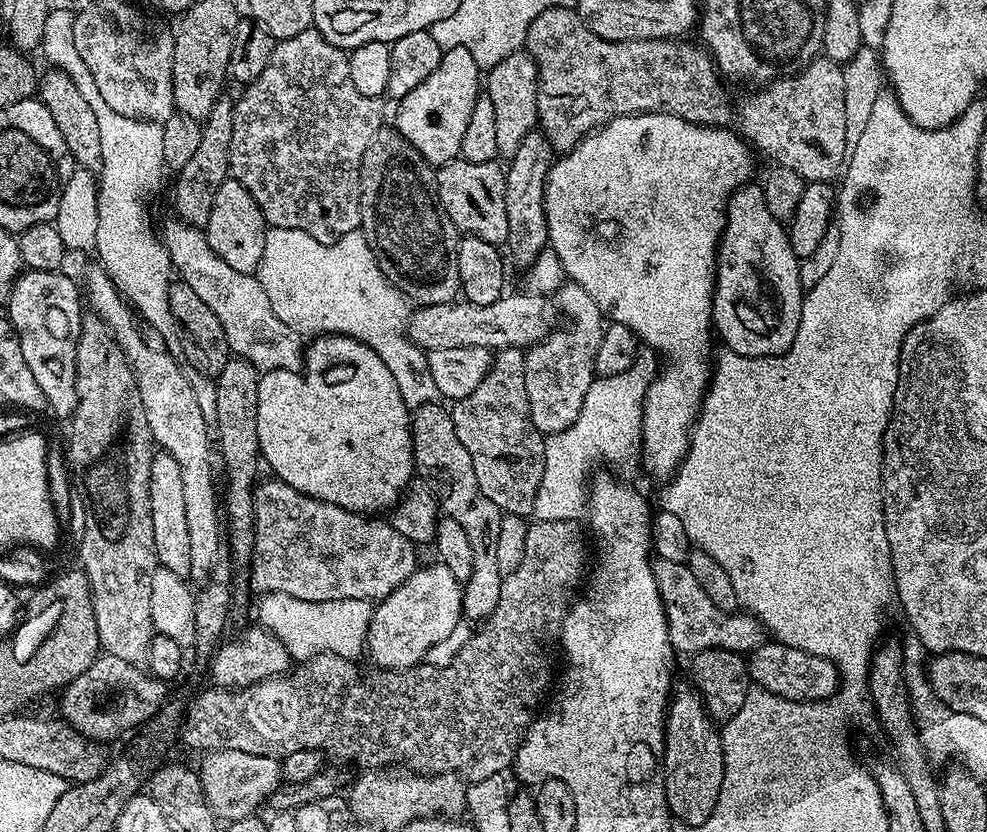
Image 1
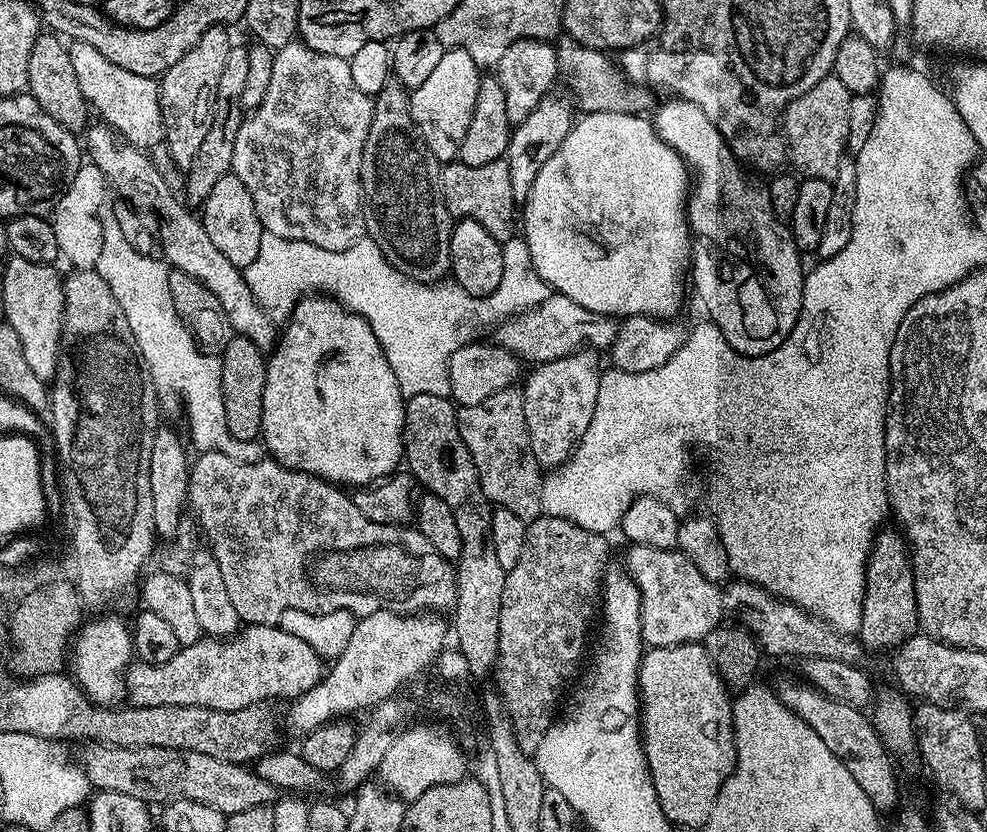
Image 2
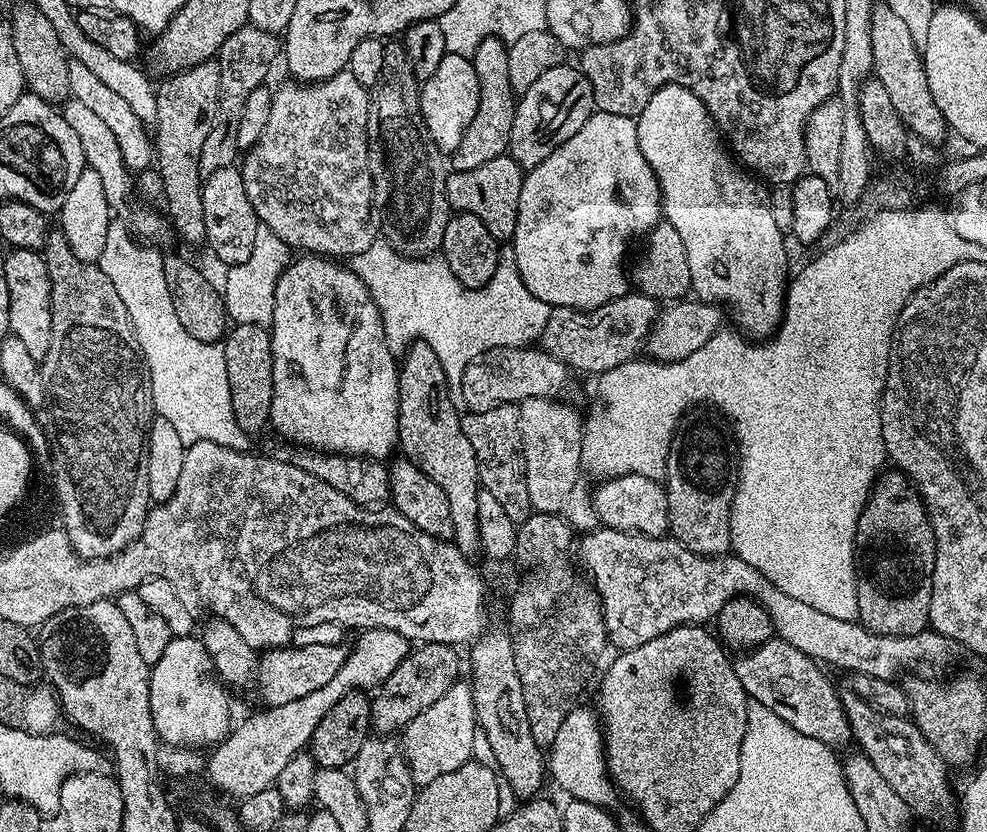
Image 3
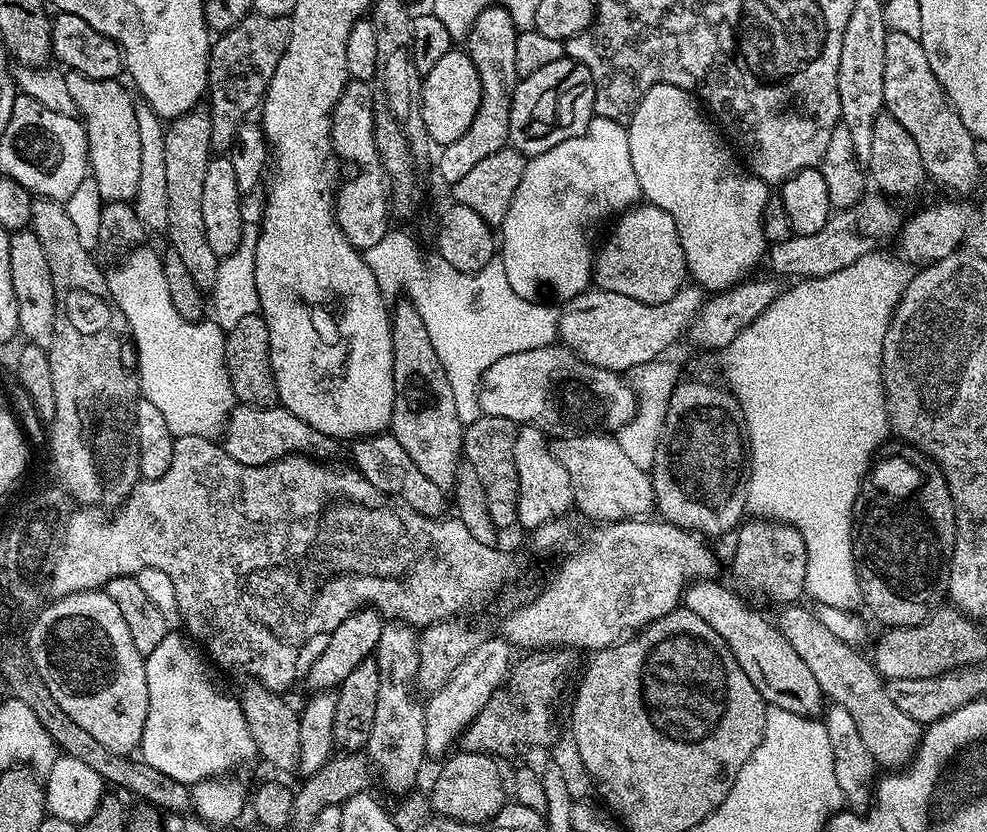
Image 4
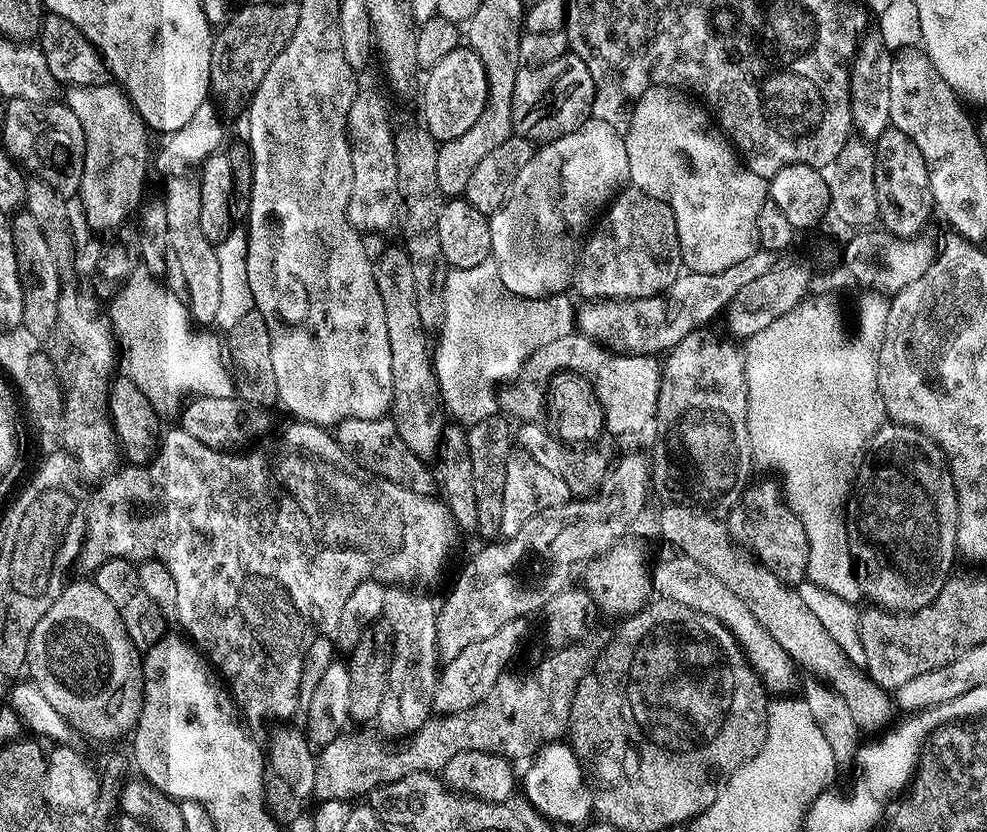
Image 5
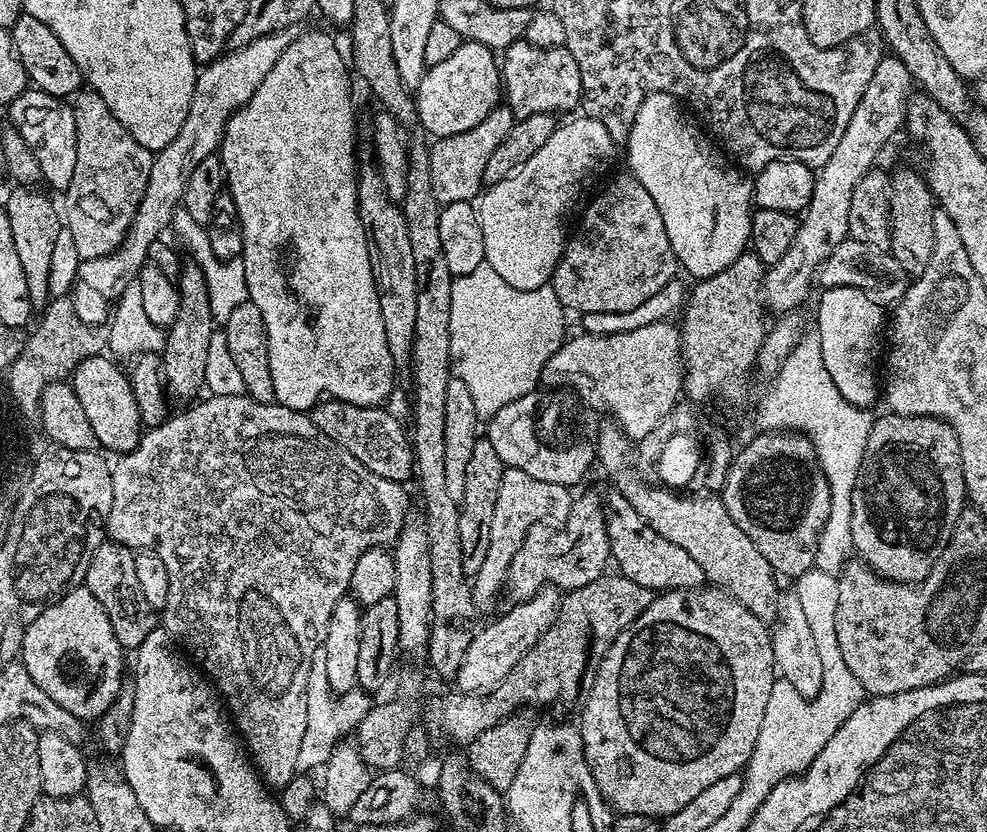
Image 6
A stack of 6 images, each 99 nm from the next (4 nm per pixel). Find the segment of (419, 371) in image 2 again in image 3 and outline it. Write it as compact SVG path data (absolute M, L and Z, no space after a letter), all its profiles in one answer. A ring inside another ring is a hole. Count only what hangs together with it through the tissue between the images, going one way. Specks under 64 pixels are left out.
M265 224L258 226L258 234L254 234L254 251L250 253L250 258L246 258L246 262L241 264L233 264L227 269L228 272L224 276L224 284L222 283L222 293L227 312L227 319L236 324L262 324L271 325L274 318L274 290L278 278L288 267L290 263L290 249L286 242L282 242L282 238L278 238L278 234L271 232ZM377 242L370 250L351 257L352 273L370 290L380 311L386 342L393 354L400 354L409 344L424 340L438 354L442 370L448 379L448 396L456 409L464 408L462 374L466 366L483 352L495 348L527 348L534 338L546 330L553 307L534 298L518 274L514 250L510 246L500 249L498 270L494 278L480 288L464 288L443 255L427 258L403 256L386 242Z

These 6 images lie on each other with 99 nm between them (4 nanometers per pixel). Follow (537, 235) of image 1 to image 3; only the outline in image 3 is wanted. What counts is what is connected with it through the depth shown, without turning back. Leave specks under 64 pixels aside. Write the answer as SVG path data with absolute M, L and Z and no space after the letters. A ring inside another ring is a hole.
M565 62L546 70L534 86L519 93L507 155L512 156L520 168L527 170L541 164L555 148L566 142L566 138L574 138L593 114L596 99L590 78L586 78L579 67L572 65L571 68L570 64Z

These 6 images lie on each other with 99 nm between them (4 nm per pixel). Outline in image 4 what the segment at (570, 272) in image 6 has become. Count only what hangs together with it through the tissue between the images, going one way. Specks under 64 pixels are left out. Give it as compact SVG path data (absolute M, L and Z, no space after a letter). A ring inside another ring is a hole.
M637 203L615 221L612 233L594 256L594 284L597 289L626 294L638 302L670 302L689 279L688 263L678 238L674 218L658 206Z

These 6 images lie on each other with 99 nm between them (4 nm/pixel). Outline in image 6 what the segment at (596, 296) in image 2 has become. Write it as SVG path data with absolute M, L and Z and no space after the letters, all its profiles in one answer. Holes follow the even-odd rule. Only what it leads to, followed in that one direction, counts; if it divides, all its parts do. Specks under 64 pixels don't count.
M583 114L577 116L577 120L557 126L526 166L510 179L491 185L479 197L482 242L486 242L484 263L514 290L538 290L551 281L570 232L568 215L584 187L607 166L614 151L610 133L602 122Z

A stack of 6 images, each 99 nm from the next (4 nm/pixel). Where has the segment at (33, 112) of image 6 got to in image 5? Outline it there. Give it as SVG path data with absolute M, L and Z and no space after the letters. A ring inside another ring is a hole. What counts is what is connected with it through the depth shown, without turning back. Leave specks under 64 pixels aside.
M9 99L4 105L4 148L3 151L7 155L11 156L21 168L24 169L25 173L31 174L37 180L44 180L54 190L58 190L58 194L65 198L72 198L77 195L80 191L80 179L84 173L84 135L82 134L82 126L78 122L77 116L74 114L74 110L68 108L67 103L64 102L28 102L24 100L11 100Z

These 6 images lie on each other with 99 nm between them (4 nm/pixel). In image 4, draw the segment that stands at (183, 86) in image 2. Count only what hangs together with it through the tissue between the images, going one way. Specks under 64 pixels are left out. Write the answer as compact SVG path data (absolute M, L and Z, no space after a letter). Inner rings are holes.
M202 108L191 109L184 116L177 117L165 134L166 185L168 193L168 220L165 235L169 247L179 253L187 271L203 290L210 290L217 280L217 266L220 258L214 254L206 237L206 226L203 225L202 195L203 183L206 180L208 163L212 159L210 142L210 120L207 111Z

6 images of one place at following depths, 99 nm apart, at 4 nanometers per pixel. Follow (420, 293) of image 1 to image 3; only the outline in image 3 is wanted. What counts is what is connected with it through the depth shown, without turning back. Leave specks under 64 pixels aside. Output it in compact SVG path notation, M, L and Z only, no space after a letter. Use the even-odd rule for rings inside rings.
M396 38L389 39L382 50L380 82L371 89L368 105L368 165L372 175L372 203L378 220L380 216L379 235L386 243L403 256L427 258L443 249L450 205L446 198L446 156L438 150L438 146L434 146L426 130L426 122L420 113L421 87L421 81L416 79L410 66L410 58L406 58L403 43Z

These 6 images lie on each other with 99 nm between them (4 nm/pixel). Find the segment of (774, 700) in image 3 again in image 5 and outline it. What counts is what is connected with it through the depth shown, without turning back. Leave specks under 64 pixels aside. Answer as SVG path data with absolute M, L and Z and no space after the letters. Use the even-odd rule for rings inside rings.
M671 554L660 565L651 569L652 587L655 595L662 600L678 602L682 606L690 606L690 610L698 610L700 614L706 614L726 626L734 634L734 638L740 643L740 648L744 652L744 657L750 662L750 666L759 674L765 689L772 694L788 694L796 684L797 665L791 656L770 638L770 633L766 631L766 626L750 614L750 606L734 594L719 578L714 578L706 566L698 566L694 558L683 554Z

